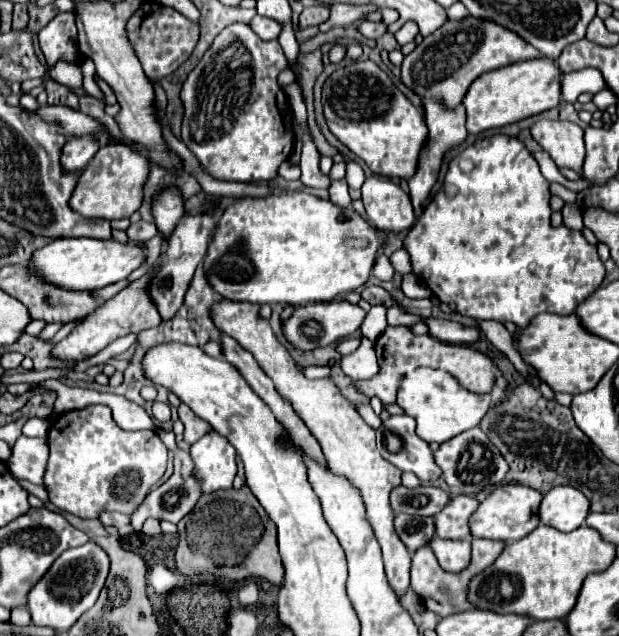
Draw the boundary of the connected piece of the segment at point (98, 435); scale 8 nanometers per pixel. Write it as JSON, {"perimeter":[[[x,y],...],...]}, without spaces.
{"perimeter":[[[103,404],[61,414],[49,428],[47,444],[49,460],[43,488],[59,510],[81,518],[97,518],[103,510],[131,514],[167,466],[167,448],[151,430],[121,430],[111,418],[111,408]]]}

